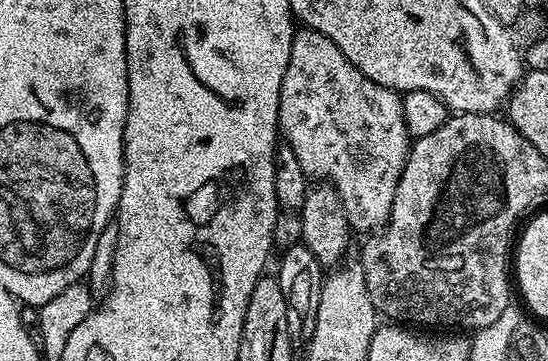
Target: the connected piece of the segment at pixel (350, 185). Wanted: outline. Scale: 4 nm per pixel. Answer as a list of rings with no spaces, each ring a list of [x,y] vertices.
[[[307,27],[297,28],[292,36],[290,63],[286,63],[286,75],[282,75],[276,120],[278,133],[309,179],[327,183],[338,191],[349,226],[353,230],[361,229],[364,235],[379,231],[388,224],[394,193],[398,191],[398,179],[402,179],[406,167],[410,138],[400,98],[401,94],[395,89],[382,87],[374,83],[374,79],[362,75],[362,71],[338,51],[336,44],[326,39],[326,35]]]

